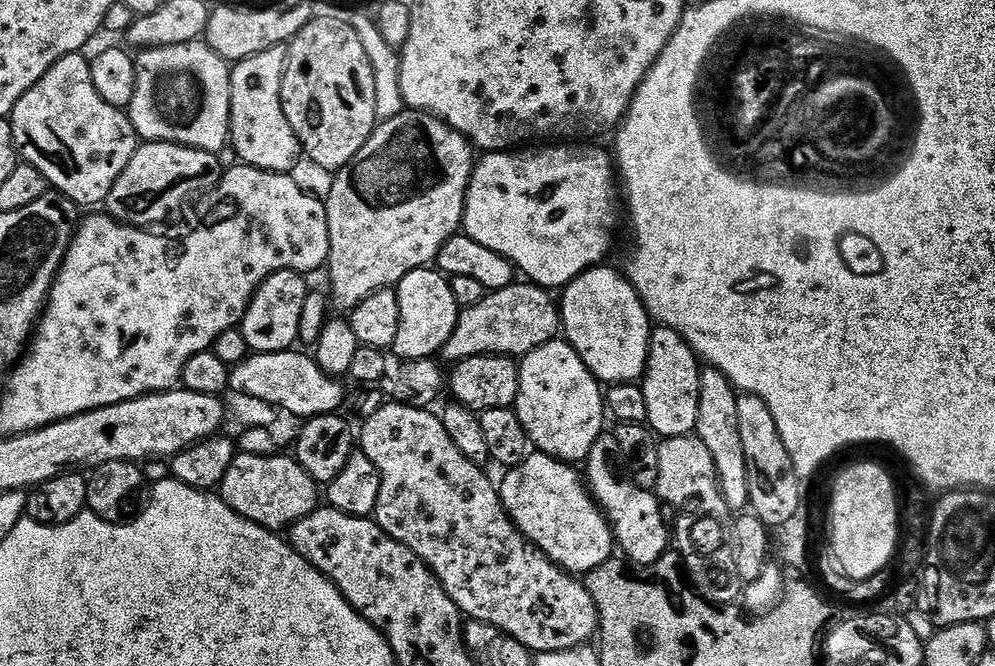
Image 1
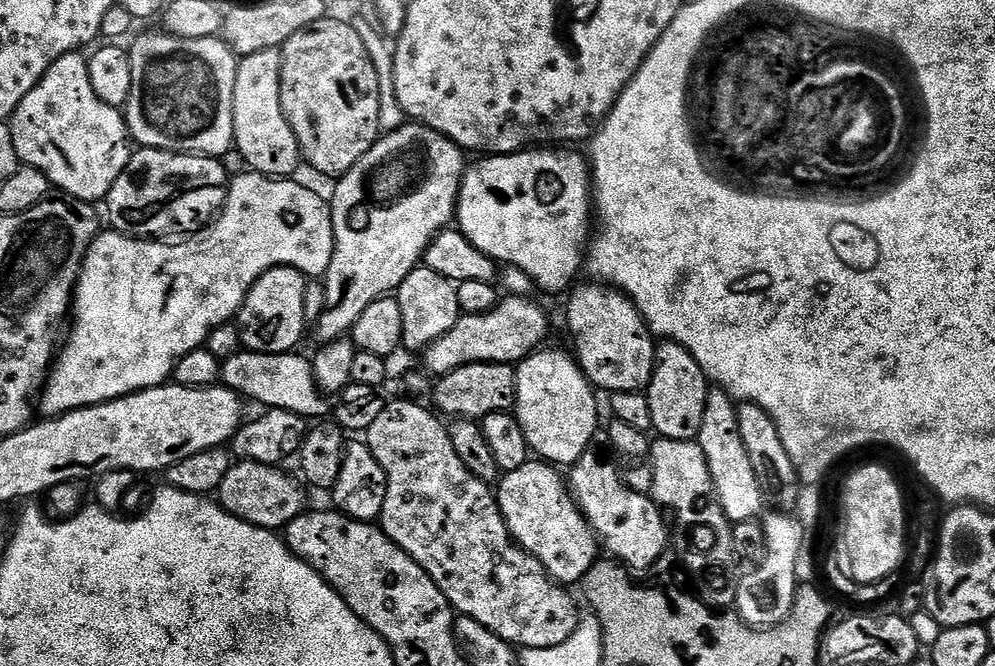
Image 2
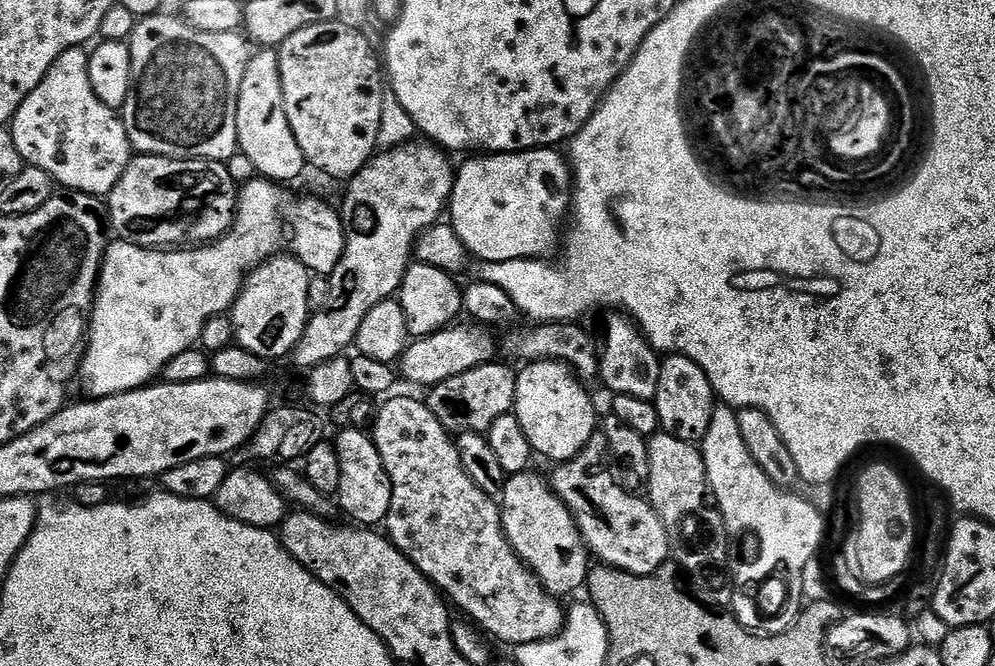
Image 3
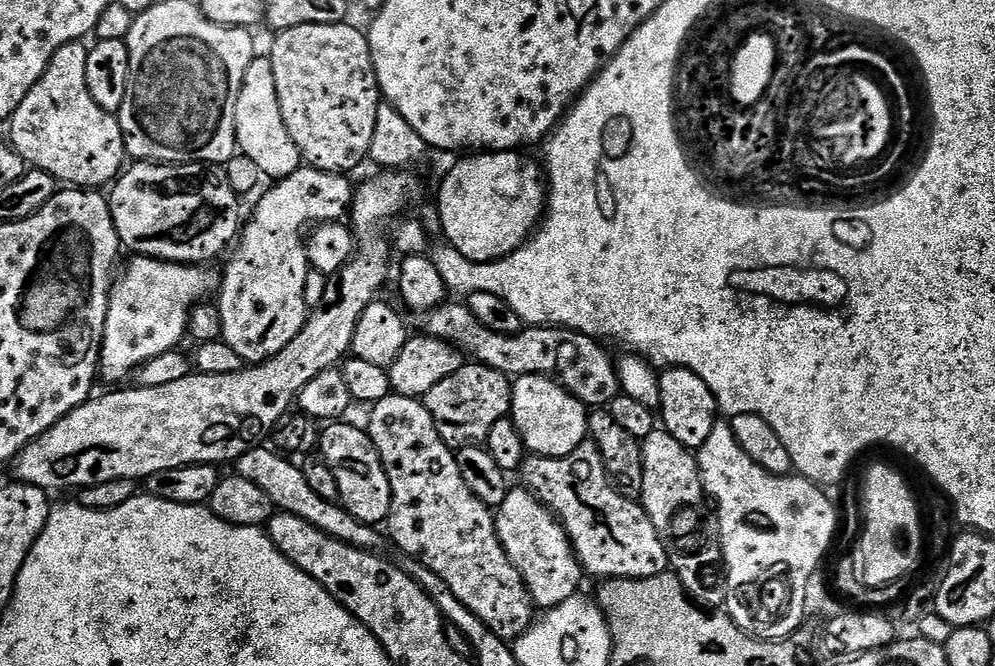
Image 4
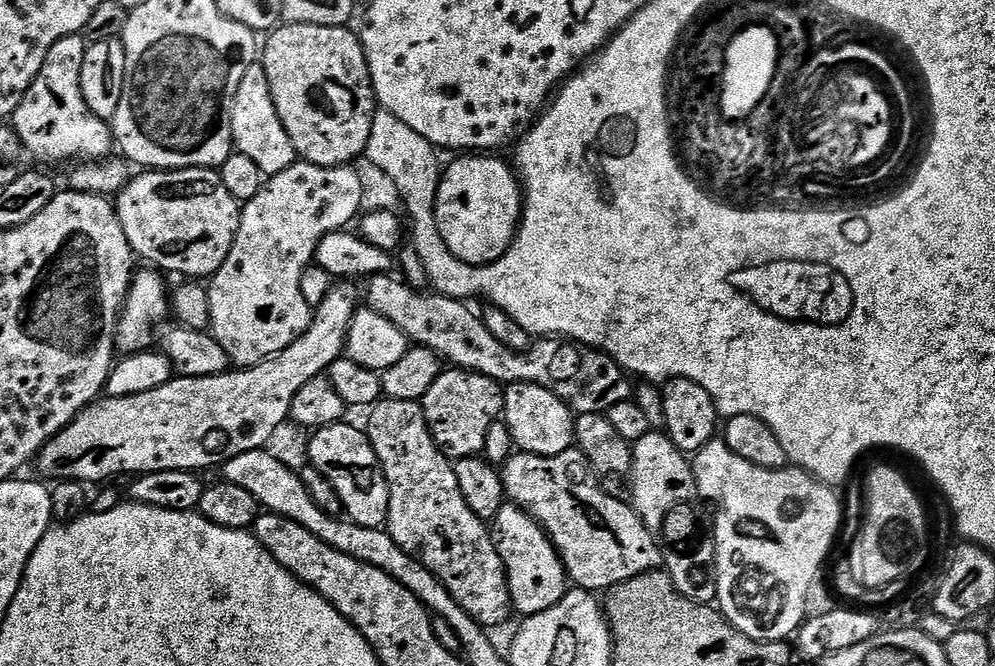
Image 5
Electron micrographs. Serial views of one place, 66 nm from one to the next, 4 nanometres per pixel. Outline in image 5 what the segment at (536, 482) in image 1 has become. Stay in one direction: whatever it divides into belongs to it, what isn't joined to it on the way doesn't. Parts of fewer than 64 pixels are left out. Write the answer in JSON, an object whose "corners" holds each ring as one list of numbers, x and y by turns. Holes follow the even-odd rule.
{"corners":[[505,502,498,510,496,519,491,521,490,531,493,540,496,541,496,549,504,563,504,572,508,575,508,589,512,599,512,607,517,613,521,612,521,617,527,618,534,614,542,614,542,610,550,610,560,599,570,591,570,581,568,571,565,570,560,556,556,553,556,547,552,545,552,540,544,532,544,527,523,508,517,504]]}

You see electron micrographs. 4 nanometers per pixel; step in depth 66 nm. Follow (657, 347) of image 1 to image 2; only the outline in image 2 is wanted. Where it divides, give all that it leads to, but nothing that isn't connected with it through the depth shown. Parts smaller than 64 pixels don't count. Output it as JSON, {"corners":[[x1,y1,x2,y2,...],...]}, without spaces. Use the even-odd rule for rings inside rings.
{"corners":[[660,342,655,345,656,365,652,368,652,380,648,383,646,395,650,406,652,432,665,440,696,440,700,435,702,414,706,408,706,398,710,391,710,381,704,375,703,368,694,362,694,358,680,344]]}

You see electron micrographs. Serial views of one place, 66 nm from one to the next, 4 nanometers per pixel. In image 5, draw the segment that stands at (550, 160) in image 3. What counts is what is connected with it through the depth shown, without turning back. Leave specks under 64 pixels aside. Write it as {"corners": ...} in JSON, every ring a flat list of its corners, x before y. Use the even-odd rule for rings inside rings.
{"corners":[[460,154,452,165,443,169,437,190,436,214,439,233,455,258,464,264,483,266,501,260,516,239,522,215,522,185,513,165,495,160,492,154]]}

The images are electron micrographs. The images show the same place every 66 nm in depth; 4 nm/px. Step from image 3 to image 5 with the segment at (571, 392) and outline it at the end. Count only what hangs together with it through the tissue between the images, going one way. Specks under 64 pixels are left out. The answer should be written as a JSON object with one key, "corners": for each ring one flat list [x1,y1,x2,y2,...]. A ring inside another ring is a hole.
{"corners":[[510,384,504,388,504,411,502,421,512,435,513,445,519,451,535,456,557,456,573,447,576,438,576,416,571,408,550,394,542,386,533,384]]}

